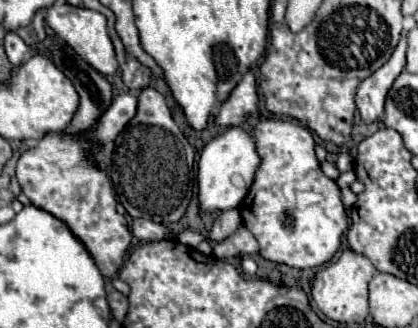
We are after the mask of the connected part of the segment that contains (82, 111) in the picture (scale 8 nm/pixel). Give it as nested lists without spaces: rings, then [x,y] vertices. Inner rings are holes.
[[[65,44],[53,48],[53,62],[73,82],[81,98],[79,108],[69,124],[69,132],[83,132],[83,128],[95,124],[95,116],[99,116],[99,112],[111,104],[111,84]]]

